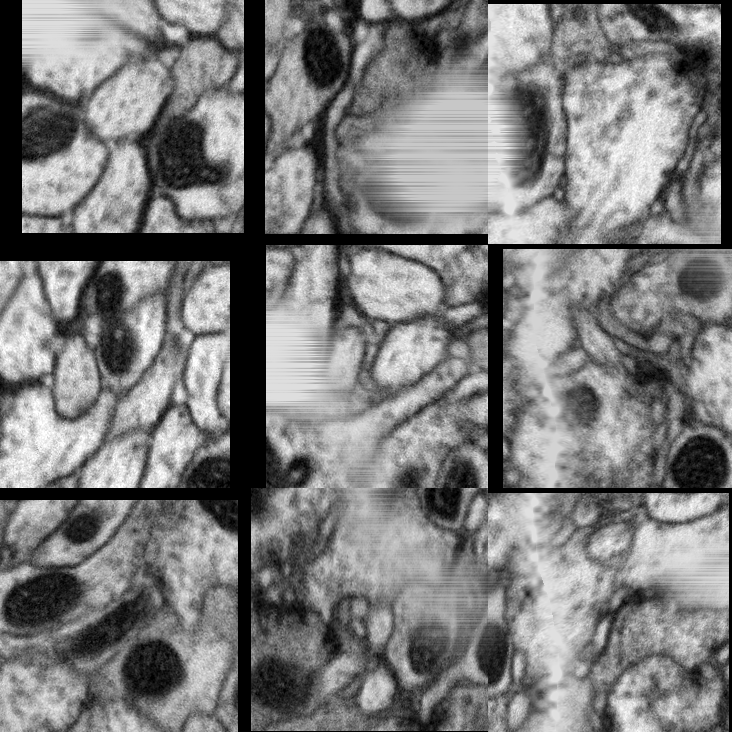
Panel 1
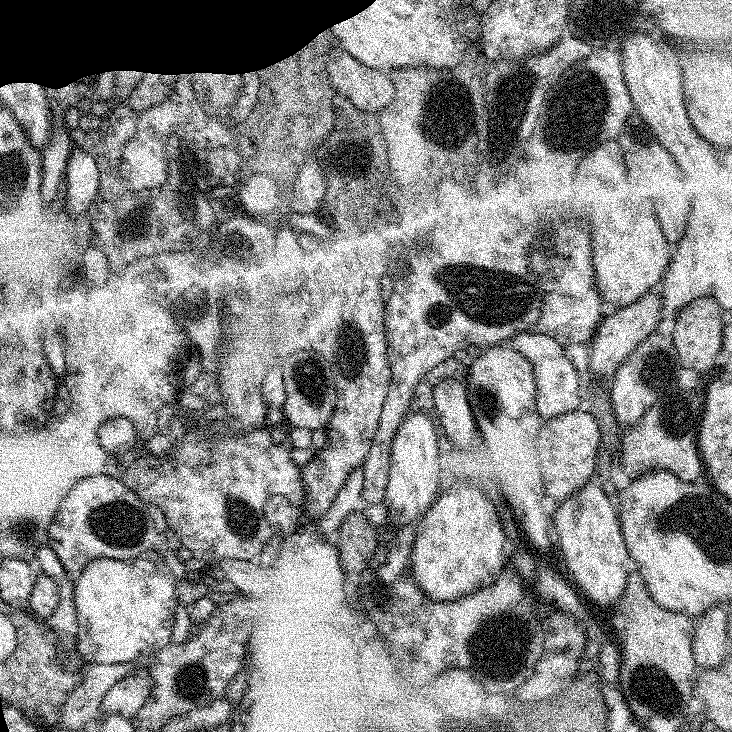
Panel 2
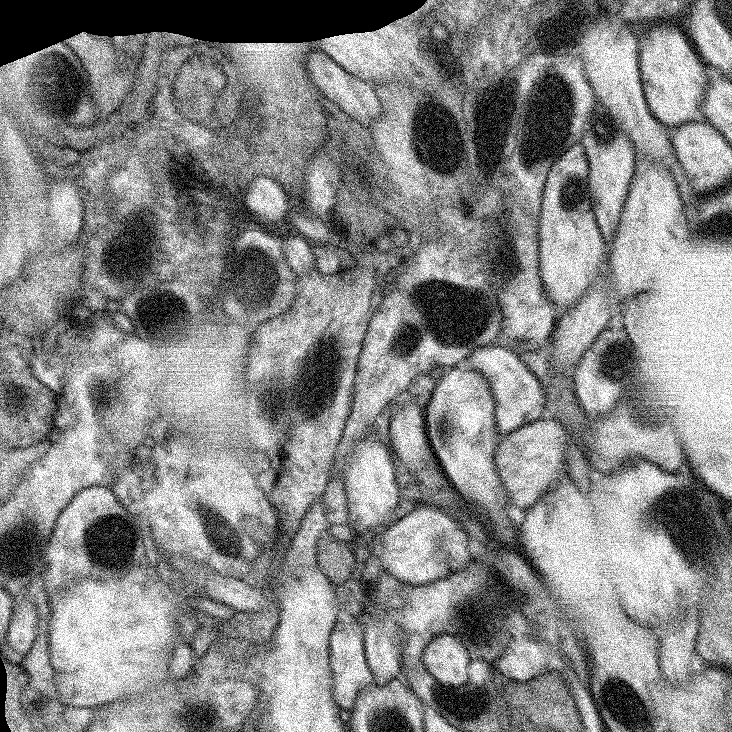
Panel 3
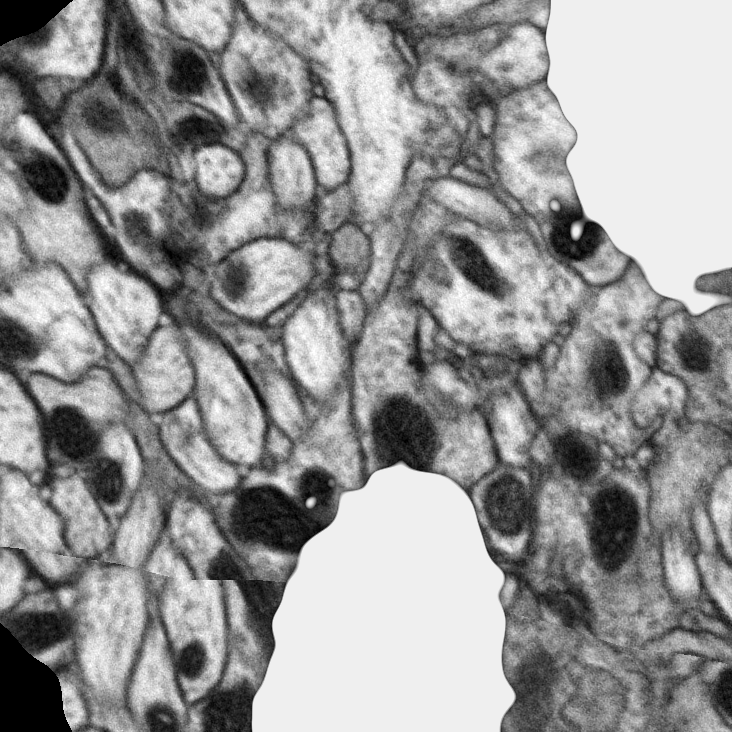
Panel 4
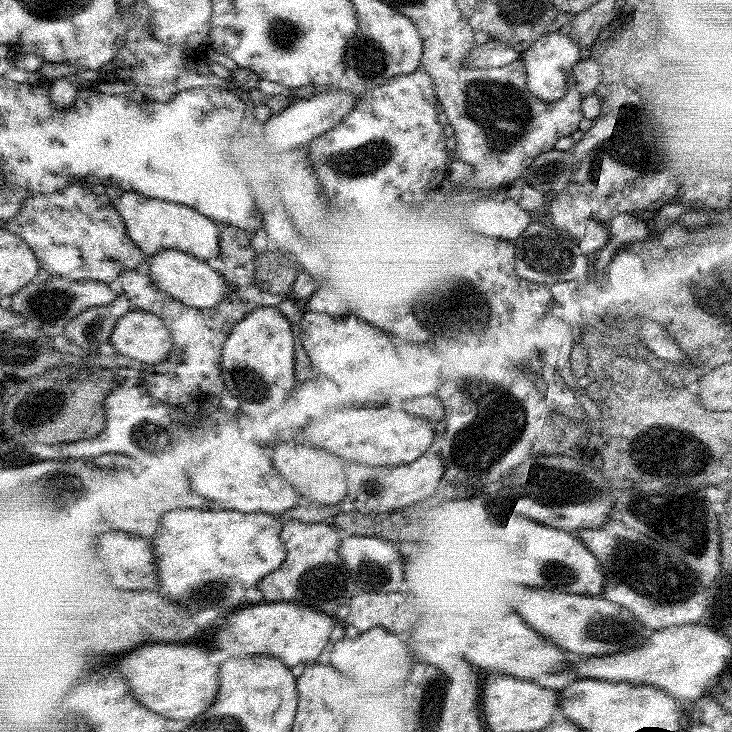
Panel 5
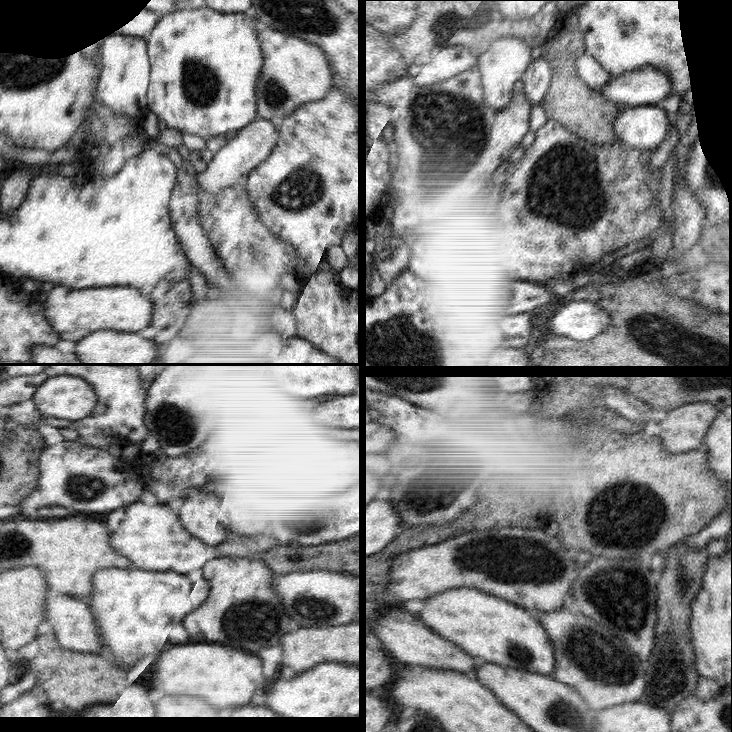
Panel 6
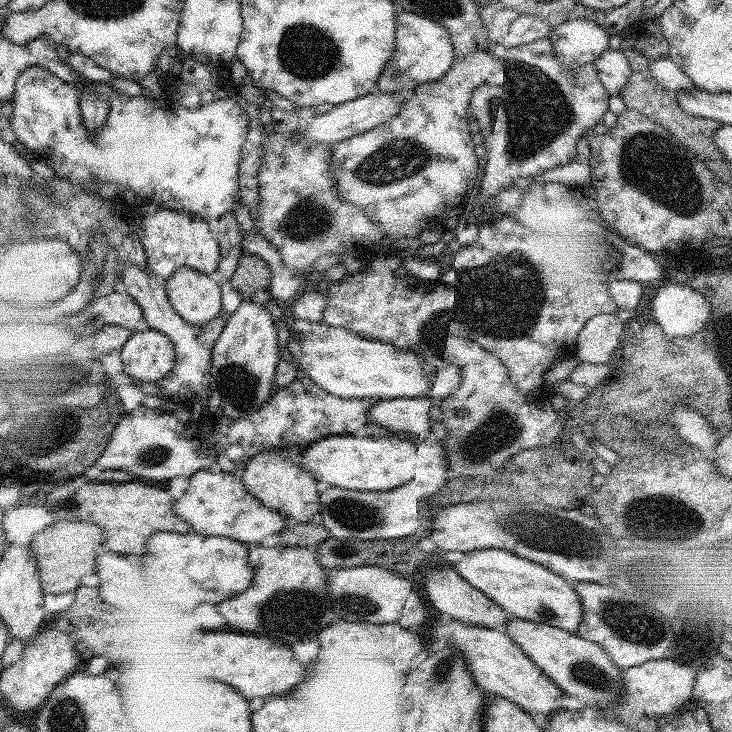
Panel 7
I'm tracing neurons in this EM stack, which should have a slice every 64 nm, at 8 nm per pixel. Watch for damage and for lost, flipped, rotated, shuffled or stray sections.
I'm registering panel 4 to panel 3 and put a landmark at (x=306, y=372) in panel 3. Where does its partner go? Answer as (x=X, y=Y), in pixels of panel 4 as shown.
(x=422, y=439)

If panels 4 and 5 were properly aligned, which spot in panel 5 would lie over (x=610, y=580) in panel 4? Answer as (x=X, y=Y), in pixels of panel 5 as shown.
(x=672, y=167)

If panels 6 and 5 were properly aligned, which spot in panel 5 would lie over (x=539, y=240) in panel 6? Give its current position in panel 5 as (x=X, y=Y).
(x=608, y=181)

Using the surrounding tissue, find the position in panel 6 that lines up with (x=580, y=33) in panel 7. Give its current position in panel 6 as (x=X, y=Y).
(x=506, y=51)

